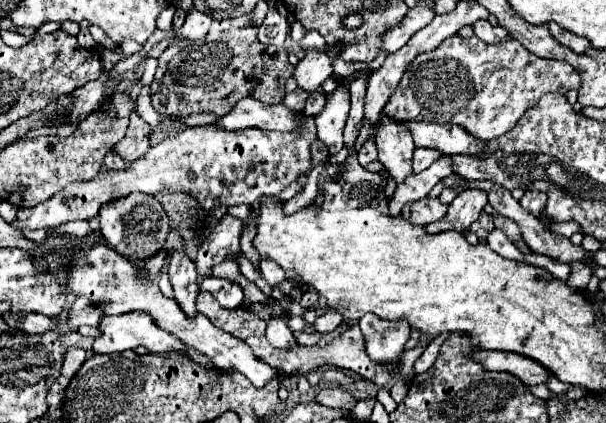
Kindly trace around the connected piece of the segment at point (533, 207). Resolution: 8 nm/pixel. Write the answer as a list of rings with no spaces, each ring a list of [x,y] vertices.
[[[525,191],[525,195],[521,197],[519,203],[521,203],[521,207],[525,211],[529,211],[535,217],[539,217],[543,207],[545,207],[545,203],[547,203],[547,195],[541,193],[541,191]]]

